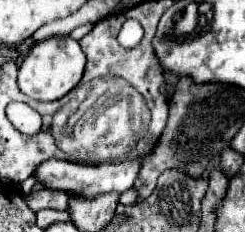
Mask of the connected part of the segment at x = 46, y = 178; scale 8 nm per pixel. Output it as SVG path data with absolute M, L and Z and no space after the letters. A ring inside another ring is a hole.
M138 156L134 160L126 158L122 162L108 162L108 164L100 164L100 166L82 166L82 164L74 164L68 160L44 160L34 174L40 180L40 184L44 184L48 188L62 190L66 194L96 196L102 192L124 192L124 190L132 188L134 180L140 172L142 160L144 160L144 156Z

